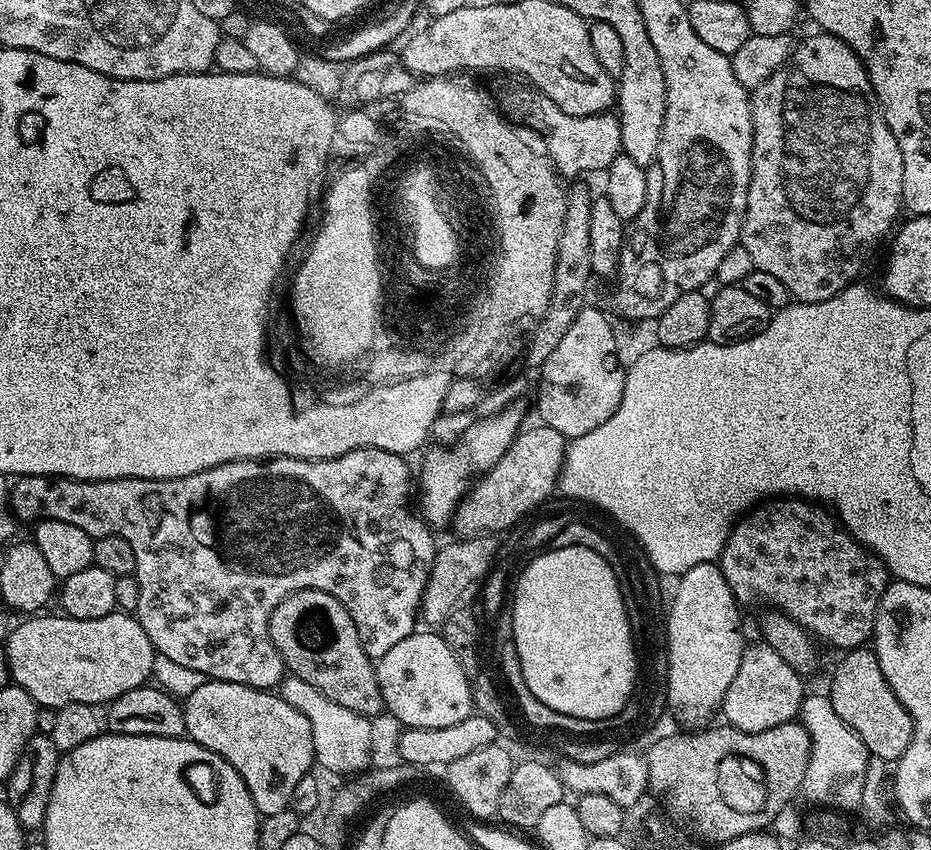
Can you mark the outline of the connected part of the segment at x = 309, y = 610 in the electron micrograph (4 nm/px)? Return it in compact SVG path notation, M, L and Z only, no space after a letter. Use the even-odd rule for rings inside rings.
M317 588L298 590L282 598L282 602L278 602L278 606L270 614L268 629L274 646L280 651L280 657L284 659L285 669L295 679L310 682L314 690L322 690L322 694L326 694L330 702L338 702L338 706L346 706L346 710L354 710L369 718L376 718L379 712L385 711L373 657L366 654L364 643L358 634L358 626L354 626L354 618L350 618L346 606L342 606L338 598Z

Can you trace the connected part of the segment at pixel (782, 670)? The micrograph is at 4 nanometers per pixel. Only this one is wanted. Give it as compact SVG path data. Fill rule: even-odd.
M763 642L749 643L742 654L738 674L726 691L722 705L731 727L743 732L765 732L774 730L774 726L791 724L800 715L800 707L806 695L805 681L772 648Z

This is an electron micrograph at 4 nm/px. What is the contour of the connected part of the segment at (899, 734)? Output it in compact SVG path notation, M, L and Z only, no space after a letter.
M866 646L849 649L843 656L828 690L834 712L862 738L871 757L895 763L912 741L913 720L886 682L873 649Z

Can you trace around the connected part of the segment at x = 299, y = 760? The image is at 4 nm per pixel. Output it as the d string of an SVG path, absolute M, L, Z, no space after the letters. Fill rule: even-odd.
M205 679L204 684L194 690L194 694L183 697L182 707L187 739L198 742L202 748L226 758L226 762L230 762L230 766L238 770L261 817L289 811L294 798L294 786L298 786L298 782L302 782L302 778L313 771L316 759L314 730L306 714L294 710L294 706L275 691L242 686L238 682L210 679Z

